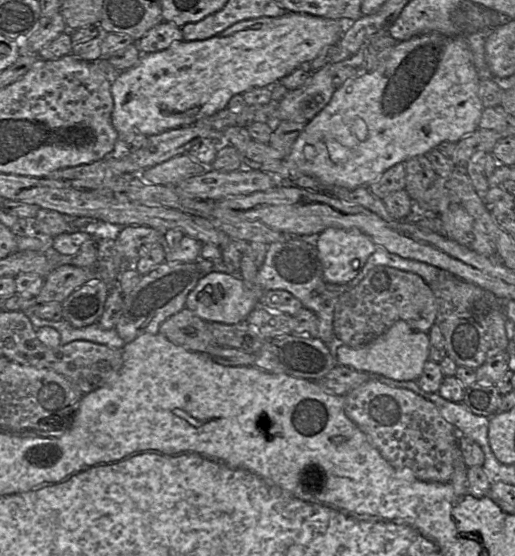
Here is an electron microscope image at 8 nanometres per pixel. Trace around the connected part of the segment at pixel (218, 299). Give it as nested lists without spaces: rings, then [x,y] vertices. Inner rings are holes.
[[[212,272],[202,276],[188,294],[185,307],[206,322],[238,324],[259,304],[257,296],[248,289],[241,278],[231,274]]]

